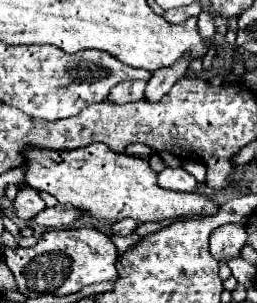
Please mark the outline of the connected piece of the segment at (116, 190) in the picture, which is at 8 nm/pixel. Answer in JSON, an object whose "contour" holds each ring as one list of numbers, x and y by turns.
{"contour":[[93,143,73,151,49,151,49,149,25,149,25,181,41,191,47,191,63,205,73,205,83,215,99,221,117,223,121,219,147,221,175,221,185,217,211,217,217,213,219,203,205,193,175,193,173,189,161,189,157,185,157,173,147,159,127,153,113,153,107,145]]}

